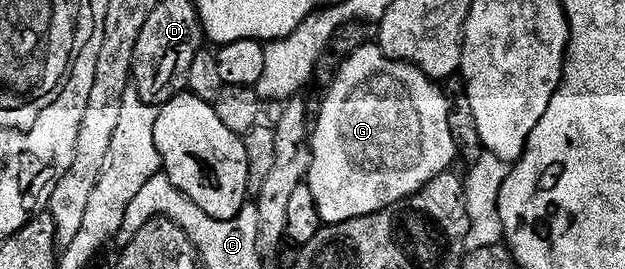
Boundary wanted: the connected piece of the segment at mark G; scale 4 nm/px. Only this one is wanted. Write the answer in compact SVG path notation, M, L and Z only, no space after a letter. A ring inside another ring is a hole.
M364 46L356 50L353 55L346 57L342 61L339 73L335 76L335 81L331 84L331 89L327 92L327 97L323 100L323 109L319 112L319 121L314 121L313 135L309 140L309 151L311 154L311 168L307 172L305 183L311 188L313 200L319 211L320 218L324 225L340 224L349 222L353 218L361 218L369 213L379 212L383 208L397 206L402 200L407 200L410 196L418 194L427 185L428 178L439 176L452 167L455 160L457 147L453 140L451 130L449 130L449 110L448 98L443 97L443 92L436 81L424 76L420 68L413 64L405 64L402 60L390 60L378 46ZM395 168L411 168L415 176L395 176Z

